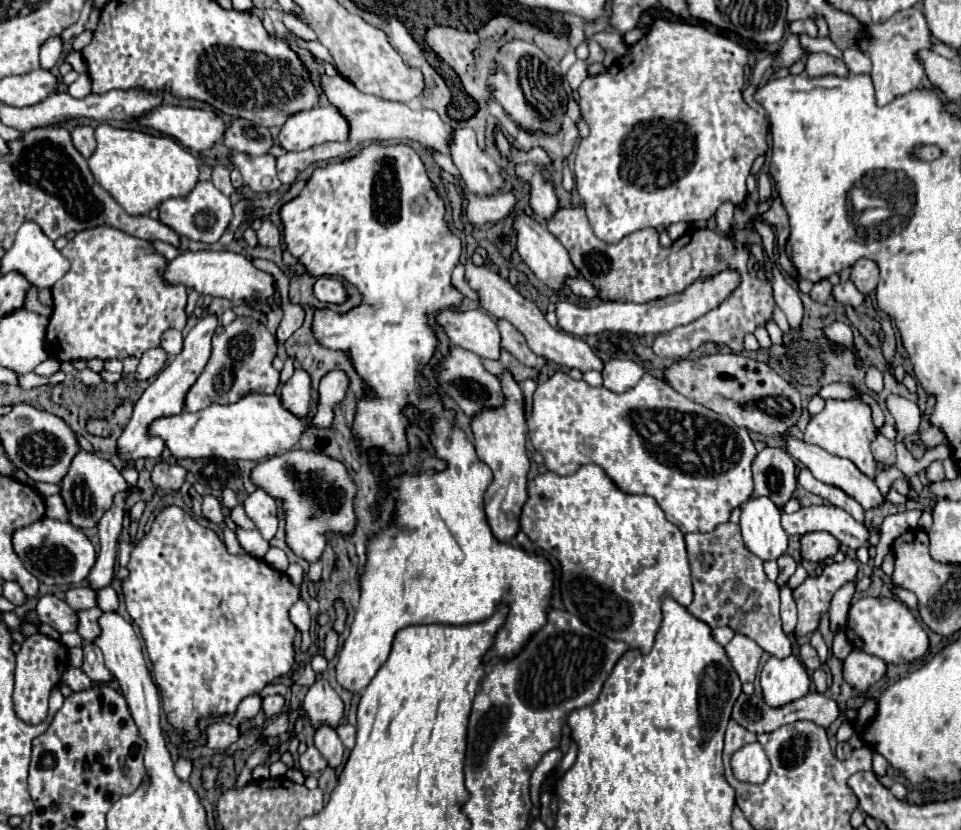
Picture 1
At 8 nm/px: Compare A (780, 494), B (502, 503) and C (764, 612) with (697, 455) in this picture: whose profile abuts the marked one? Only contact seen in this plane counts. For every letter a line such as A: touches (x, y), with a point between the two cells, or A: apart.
A: touches (751, 473)
B: touches (527, 428)
C: touches (707, 531)

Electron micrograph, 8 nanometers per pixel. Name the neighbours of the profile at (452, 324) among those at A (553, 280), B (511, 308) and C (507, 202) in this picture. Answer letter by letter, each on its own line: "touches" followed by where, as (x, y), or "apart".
A: apart
B: touches (489, 313)
C: apart

